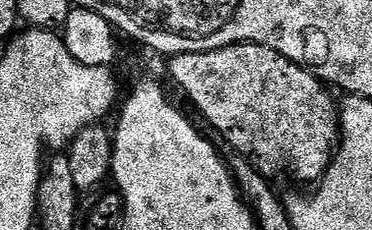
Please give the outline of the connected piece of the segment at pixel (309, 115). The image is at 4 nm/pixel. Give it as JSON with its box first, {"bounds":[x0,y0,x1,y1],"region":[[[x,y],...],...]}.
{"bounds":[166,42,339,183],"region":[[[238,42],[236,46],[226,46],[220,50],[208,50],[206,54],[172,54],[166,59],[167,74],[171,77],[171,82],[195,105],[195,110],[235,149],[234,153],[240,158],[247,159],[258,174],[263,175],[268,180],[275,180],[278,174],[292,174],[299,182],[318,183],[323,175],[327,173],[332,157],[337,149],[339,140],[339,106],[336,95],[324,83],[320,82],[304,70],[302,66],[295,62],[290,62],[285,56],[273,52],[273,48],[265,48],[261,44],[252,42]]]}

